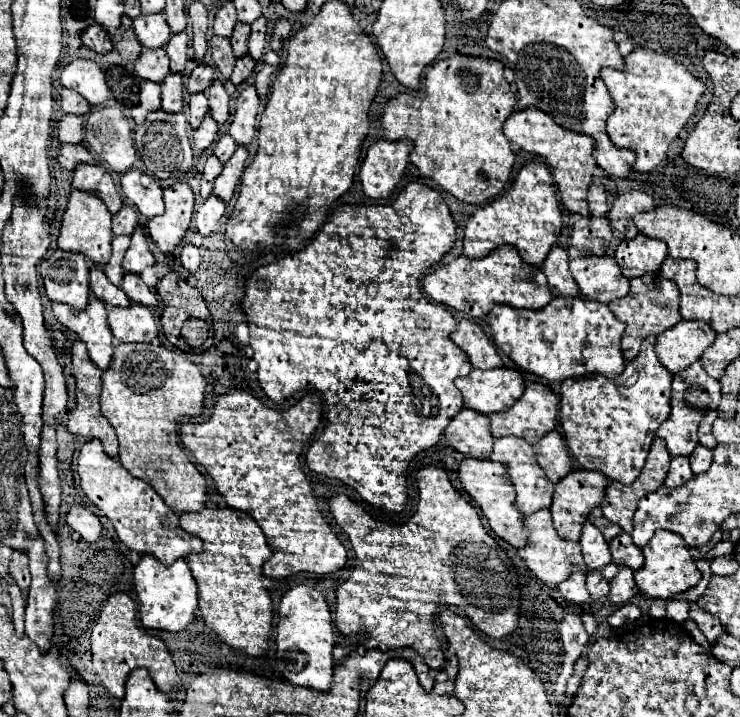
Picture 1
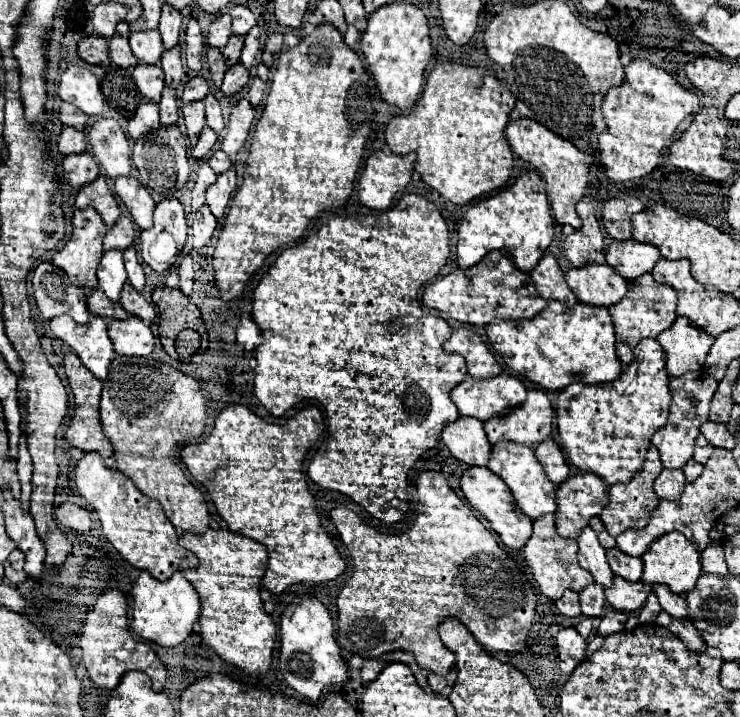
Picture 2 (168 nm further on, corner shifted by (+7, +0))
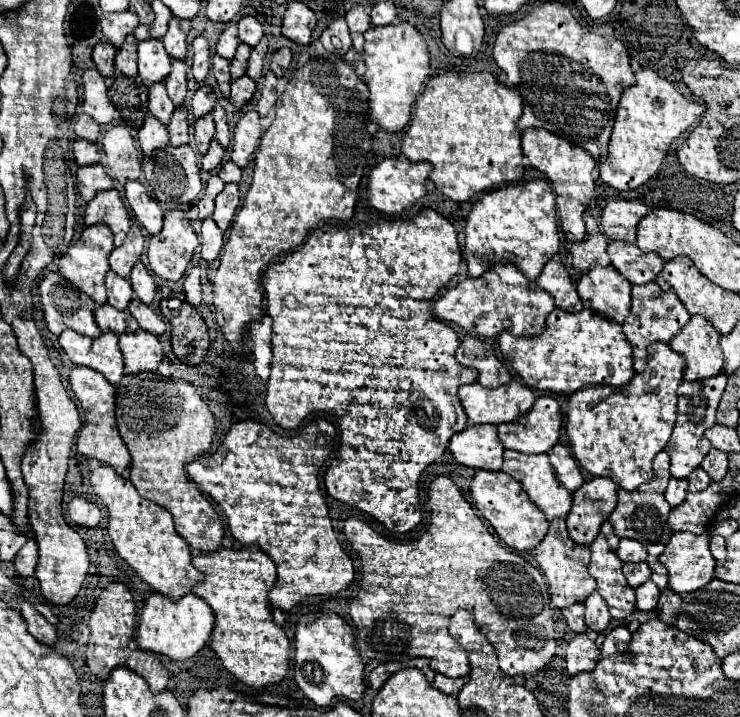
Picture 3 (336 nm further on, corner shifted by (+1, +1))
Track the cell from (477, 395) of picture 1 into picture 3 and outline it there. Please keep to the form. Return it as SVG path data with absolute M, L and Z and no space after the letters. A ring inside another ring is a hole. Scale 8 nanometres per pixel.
M509 380L497 388L485 388L479 386L479 382L473 382L461 386L457 394L473 424L493 426L517 420L521 414L531 410L531 404L537 398L531 388L519 384L517 380Z

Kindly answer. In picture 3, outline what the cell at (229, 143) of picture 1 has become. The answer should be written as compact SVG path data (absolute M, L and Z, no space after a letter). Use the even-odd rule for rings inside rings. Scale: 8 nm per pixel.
M225 160L221 164L221 168L217 170L217 174L221 176L223 182L239 182L241 180L241 168L235 166L235 162L231 162L231 160Z

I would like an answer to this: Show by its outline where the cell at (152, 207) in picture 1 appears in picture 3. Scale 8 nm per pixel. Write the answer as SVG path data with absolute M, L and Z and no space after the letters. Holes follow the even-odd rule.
M129 180L125 184L125 196L135 218L143 224L143 228L149 234L157 234L163 226L163 210L159 208L157 200L149 196L147 188L137 180Z

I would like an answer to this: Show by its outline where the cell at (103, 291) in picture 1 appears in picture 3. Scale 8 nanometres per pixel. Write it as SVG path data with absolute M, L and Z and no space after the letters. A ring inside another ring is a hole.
M109 302L101 304L101 306L95 310L95 322L99 324L101 330L111 330L111 332L115 332L115 334L139 330L139 324L135 322L135 318L133 318L131 314L115 310Z

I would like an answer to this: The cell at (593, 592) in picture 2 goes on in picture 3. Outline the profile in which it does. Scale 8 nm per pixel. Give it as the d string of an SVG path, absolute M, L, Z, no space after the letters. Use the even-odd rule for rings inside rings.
M593 592L585 600L585 622L595 632L603 632L609 626L609 622L611 622L607 604L603 602L603 598L601 598L599 592Z

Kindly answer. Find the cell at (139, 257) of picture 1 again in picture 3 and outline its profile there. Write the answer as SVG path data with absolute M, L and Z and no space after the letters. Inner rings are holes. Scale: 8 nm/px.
M137 262L131 270L131 276L129 276L131 284L133 284L133 290L137 294L137 298L145 304L151 304L153 298L155 298L155 290L157 290L157 284L153 280L153 276L149 274L149 270L143 266L143 262Z

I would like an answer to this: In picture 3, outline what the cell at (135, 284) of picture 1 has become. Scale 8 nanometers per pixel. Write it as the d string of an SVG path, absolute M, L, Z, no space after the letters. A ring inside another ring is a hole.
M133 298L129 304L129 312L143 330L147 330L147 332L151 330L151 334L157 334L157 336L165 332L165 322L161 320L161 316L145 302L139 302L137 298Z

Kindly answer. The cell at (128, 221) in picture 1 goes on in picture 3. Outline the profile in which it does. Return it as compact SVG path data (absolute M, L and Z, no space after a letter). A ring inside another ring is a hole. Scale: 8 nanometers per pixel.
M131 226L125 242L119 248L115 248L109 256L111 270L117 272L117 274L123 274L123 276L129 276L133 264L139 262L139 258L143 254L143 244L145 244L145 238L141 234L141 228Z

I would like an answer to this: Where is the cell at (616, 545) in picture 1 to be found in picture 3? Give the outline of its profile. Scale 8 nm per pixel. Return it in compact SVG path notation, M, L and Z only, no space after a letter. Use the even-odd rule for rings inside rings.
M625 562L623 564L623 574L625 574L629 586L637 588L651 578L651 568L647 566L647 562L639 562L639 564L637 562L631 562L631 564Z

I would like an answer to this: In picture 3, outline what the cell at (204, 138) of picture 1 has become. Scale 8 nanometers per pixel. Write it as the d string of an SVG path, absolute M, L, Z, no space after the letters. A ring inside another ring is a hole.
M213 138L211 144L209 144L207 154L201 158L201 164L203 164L205 170L215 170L221 164L223 158L225 158L225 148L219 146L219 142L215 142L215 138Z

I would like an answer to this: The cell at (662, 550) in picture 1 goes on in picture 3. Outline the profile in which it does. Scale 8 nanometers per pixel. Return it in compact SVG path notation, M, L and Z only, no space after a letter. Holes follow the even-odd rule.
M675 532L665 546L665 552L659 556L659 562L669 572L669 586L677 592L695 592L715 576L715 560L709 552L709 534L693 534L693 532Z

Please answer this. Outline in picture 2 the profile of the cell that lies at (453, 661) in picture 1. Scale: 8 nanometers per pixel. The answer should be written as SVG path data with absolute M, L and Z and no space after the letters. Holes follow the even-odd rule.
M449 671L447 675L435 675L435 673L429 673L427 679L429 679L429 685L435 693L441 693L441 695L449 695L451 693L451 687L455 685L455 677L457 677L457 671Z

